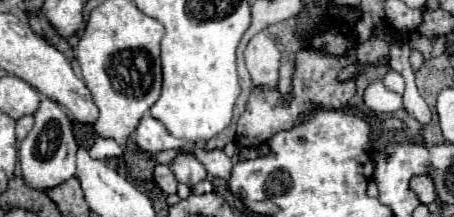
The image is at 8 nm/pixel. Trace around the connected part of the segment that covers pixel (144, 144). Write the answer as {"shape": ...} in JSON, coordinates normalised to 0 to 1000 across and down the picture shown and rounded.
{"shape":[[[322,525],[300,590],[300,664],[330,710],[348,710],[361,691],[396,691],[414,673],[410,645],[374,627],[366,581],[330,525]]]}

